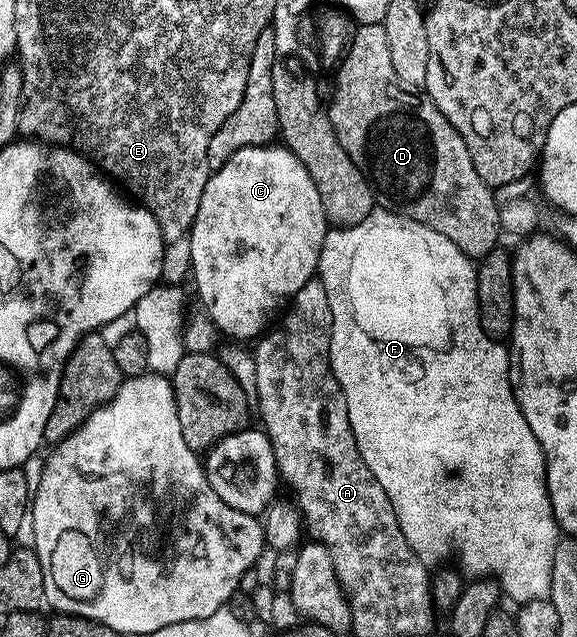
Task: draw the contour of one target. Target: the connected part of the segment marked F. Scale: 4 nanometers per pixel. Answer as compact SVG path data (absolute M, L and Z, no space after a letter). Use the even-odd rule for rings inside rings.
M375 208L370 211L370 214L364 220L360 220L360 224L355 226L344 226L341 228L327 229L324 236L324 244L322 251L318 257L317 273L320 275L320 280L324 284L324 292L328 292L328 308L332 310L332 324L336 327L330 344L330 370L336 376L336 380L340 384L340 388L344 392L344 400L348 404L348 416L352 422L352 432L356 436L356 448L360 448L360 456L364 460L364 464L368 464L368 468L372 472L372 476L376 476L376 480L380 484L380 488L384 488L384 492L388 496L388 500L392 500L392 508L398 517L400 528L404 532L404 536L408 540L408 544L415 552L422 557L423 562L433 564L441 558L446 558L450 554L450 549L454 549L458 553L457 569L463 575L469 576L471 579L477 580L487 576L493 576L503 595L506 594L515 604L523 604L528 601L534 601L537 598L549 599L550 585L552 584L552 564L556 556L556 548L560 541L560 531L558 521L554 518L552 512L552 504L548 496L548 488L546 487L546 457L540 448L540 444L536 440L536 436L532 436L532 428L528 428L528 420L524 420L524 416L520 412L520 408L514 399L514 389L510 383L510 351L505 345L502 346L494 338L509 339L510 323L512 321L512 287L510 285L510 264L511 259L508 254L502 251L502 248L496 248L492 252L488 252L477 263L478 278L474 275L475 263L464 252L460 252L460 248L456 248L456 244L452 244L452 240L448 240L448 236L440 236L440 232L436 232L432 228L428 228L424 224L420 224L416 220L406 218L403 214L393 214L391 210L383 210ZM370 370L374 370L374 423L369 426L366 422L360 422L358 418L362 418L370 410Z

